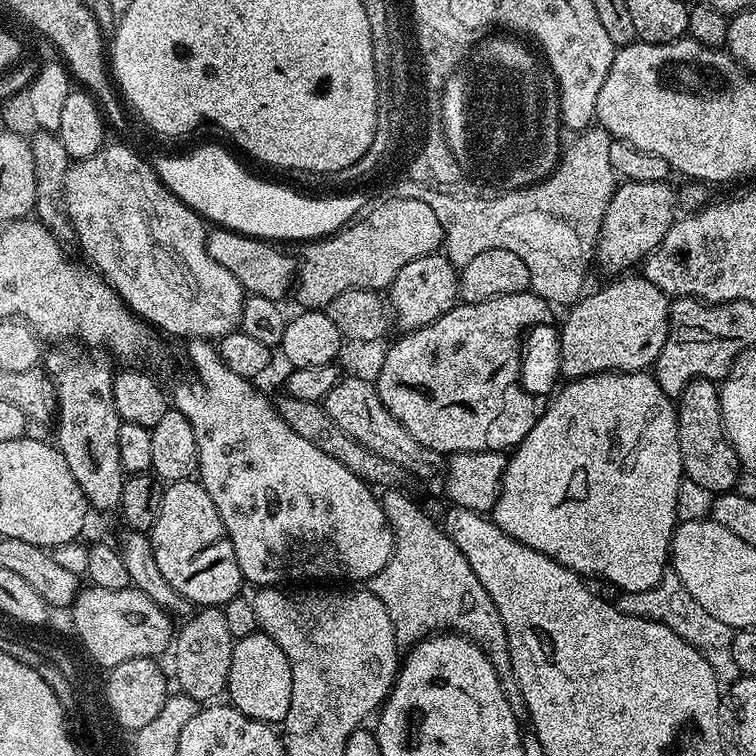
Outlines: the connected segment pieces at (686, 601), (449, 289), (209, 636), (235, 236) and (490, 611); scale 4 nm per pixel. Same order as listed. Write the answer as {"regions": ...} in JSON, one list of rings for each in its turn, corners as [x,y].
{"regions":[[[[665,571],[658,586],[654,586],[650,590],[626,592],[617,597],[615,597],[614,603],[616,609],[622,614],[647,616],[649,620],[662,622],[666,626],[670,626],[670,630],[674,630],[674,634],[678,634],[678,638],[690,642],[690,646],[694,646],[694,650],[698,650],[698,654],[702,654],[702,658],[706,658],[706,662],[710,662],[710,670],[714,670],[721,685],[727,686],[740,679],[742,675],[740,667],[738,662],[734,662],[734,630],[730,626],[726,626],[726,622],[718,622],[718,618],[706,614],[706,610],[702,610],[702,606],[698,606],[698,602],[694,602],[694,598],[690,598],[690,594],[682,586],[676,572]]],[[[433,254],[414,258],[398,270],[394,282],[386,292],[386,300],[390,305],[391,315],[401,324],[401,329],[421,328],[434,322],[442,314],[456,307],[460,294],[460,278],[457,265],[444,254]]],[[[204,606],[193,611],[190,618],[179,625],[174,636],[170,656],[176,659],[176,680],[179,691],[198,702],[212,702],[225,695],[230,674],[233,639],[226,626],[223,611],[216,606]]],[[[219,226],[213,227],[208,234],[210,258],[214,258],[218,266],[230,270],[230,274],[238,278],[245,293],[270,298],[277,302],[283,301],[283,296],[293,291],[298,267],[297,261],[291,260],[280,248],[283,247],[267,239],[256,239],[255,236],[245,236],[240,232],[229,231]]],[[[388,490],[383,493],[384,513],[392,528],[392,561],[370,581],[370,590],[380,599],[382,606],[386,606],[386,614],[390,614],[397,645],[411,646],[425,636],[447,632],[467,636],[487,654],[498,678],[504,681],[504,693],[508,695],[510,710],[514,710],[517,718],[527,717],[528,711],[520,687],[512,679],[508,639],[504,623],[498,614],[498,606],[494,606],[490,594],[486,594],[482,582],[478,582],[474,570],[470,570],[470,562],[466,562],[462,550],[458,550],[456,543],[444,533],[443,527],[439,523],[432,524],[431,518],[410,497],[403,496],[400,492],[403,491]]]]}

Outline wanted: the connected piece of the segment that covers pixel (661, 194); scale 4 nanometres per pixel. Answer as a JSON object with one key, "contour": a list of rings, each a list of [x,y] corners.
{"contour":[[[623,181],[620,185],[617,185],[616,192],[610,198],[610,206],[606,206],[606,214],[602,218],[602,222],[600,223],[600,236],[596,239],[596,251],[594,253],[595,263],[600,263],[600,268],[604,272],[616,272],[612,274],[624,274],[629,270],[635,269],[632,268],[639,265],[641,262],[648,259],[648,255],[652,251],[658,247],[658,245],[662,242],[662,238],[666,238],[666,234],[670,230],[670,226],[677,219],[678,211],[676,212],[676,196],[678,200],[678,192],[670,186],[671,183],[669,181],[664,182],[632,182],[632,181]]]}

